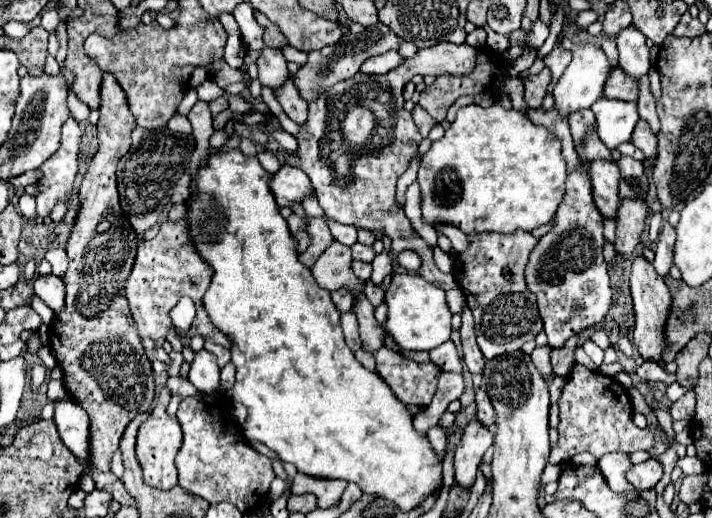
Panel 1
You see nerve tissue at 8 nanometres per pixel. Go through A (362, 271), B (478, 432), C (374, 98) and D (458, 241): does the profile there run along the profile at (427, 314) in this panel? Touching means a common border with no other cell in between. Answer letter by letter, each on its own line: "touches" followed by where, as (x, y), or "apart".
A: apart
B: apart
C: touches (430, 282)
D: apart

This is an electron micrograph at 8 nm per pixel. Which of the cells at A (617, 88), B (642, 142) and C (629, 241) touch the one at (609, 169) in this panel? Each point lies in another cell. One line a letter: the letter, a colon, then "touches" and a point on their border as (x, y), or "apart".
A: apart
B: apart
C: touches (618, 208)

